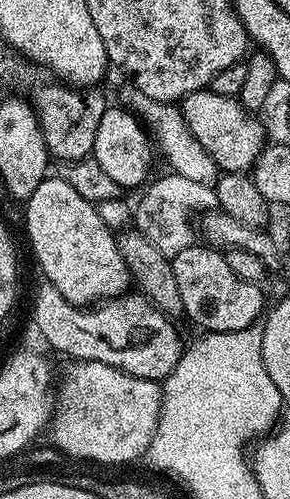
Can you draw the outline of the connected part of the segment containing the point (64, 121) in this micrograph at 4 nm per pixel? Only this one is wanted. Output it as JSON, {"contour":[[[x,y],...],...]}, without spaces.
{"contour":[[[53,84],[34,85],[28,94],[28,100],[38,115],[47,154],[58,161],[82,161],[85,157],[87,160],[94,152],[96,127],[100,127],[100,119],[104,119],[108,101],[105,101],[94,87]]]}

